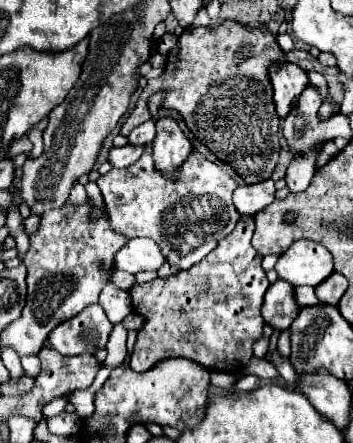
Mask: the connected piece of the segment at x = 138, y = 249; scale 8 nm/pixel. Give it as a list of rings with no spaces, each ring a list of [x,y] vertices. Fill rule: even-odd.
[[[130,238],[114,256],[114,268],[126,270],[130,274],[142,270],[158,270],[164,262],[166,258],[162,256],[160,248],[154,244],[154,240],[146,238]]]

